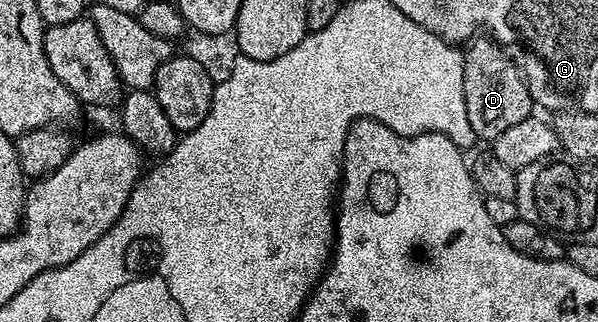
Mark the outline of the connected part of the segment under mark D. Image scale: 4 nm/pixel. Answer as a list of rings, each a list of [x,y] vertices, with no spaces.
[[[478,34],[469,41],[462,57],[464,66],[464,106],[468,106],[468,122],[472,122],[475,137],[492,142],[504,130],[524,122],[535,111],[530,87],[522,69],[514,63],[513,55],[497,40],[486,34]]]

